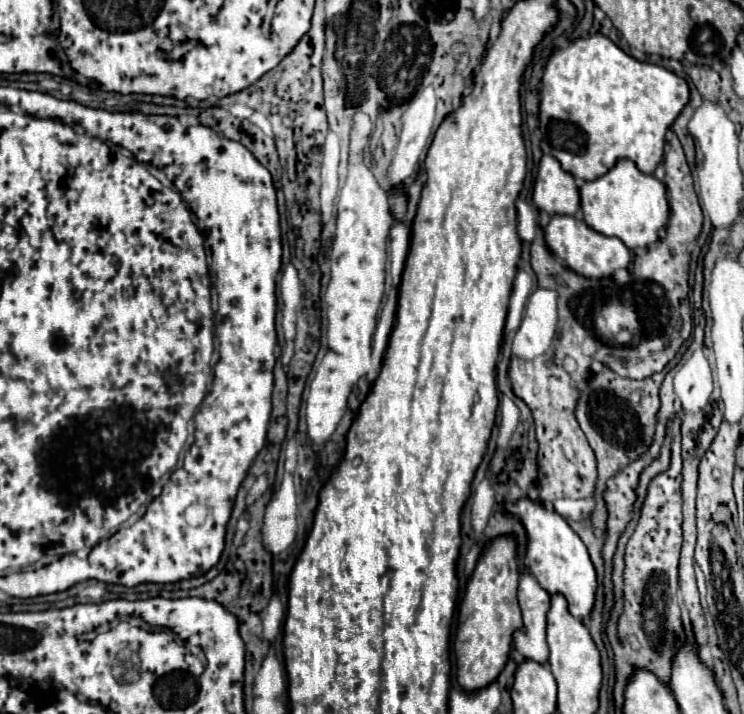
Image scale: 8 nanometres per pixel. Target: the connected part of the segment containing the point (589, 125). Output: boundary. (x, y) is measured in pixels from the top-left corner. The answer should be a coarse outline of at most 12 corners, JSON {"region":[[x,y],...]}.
{"region":[[595,33],[549,57],[539,123],[593,181],[651,175],[685,79]]}

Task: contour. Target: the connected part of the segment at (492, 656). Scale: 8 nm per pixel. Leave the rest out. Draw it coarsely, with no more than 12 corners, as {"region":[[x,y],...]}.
{"region":[[515,535],[493,537],[469,577],[455,637],[465,691],[503,671],[517,605]]}

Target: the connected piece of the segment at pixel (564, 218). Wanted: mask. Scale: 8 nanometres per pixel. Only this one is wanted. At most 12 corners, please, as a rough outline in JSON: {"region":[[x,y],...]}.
{"region":[[553,215],[545,241],[589,279],[627,269],[633,253],[571,215]]}

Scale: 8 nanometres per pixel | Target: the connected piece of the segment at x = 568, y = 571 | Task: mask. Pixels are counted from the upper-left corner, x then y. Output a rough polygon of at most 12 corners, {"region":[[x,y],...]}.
{"region":[[507,503],[529,535],[527,565],[585,621],[597,571],[555,511]]}

